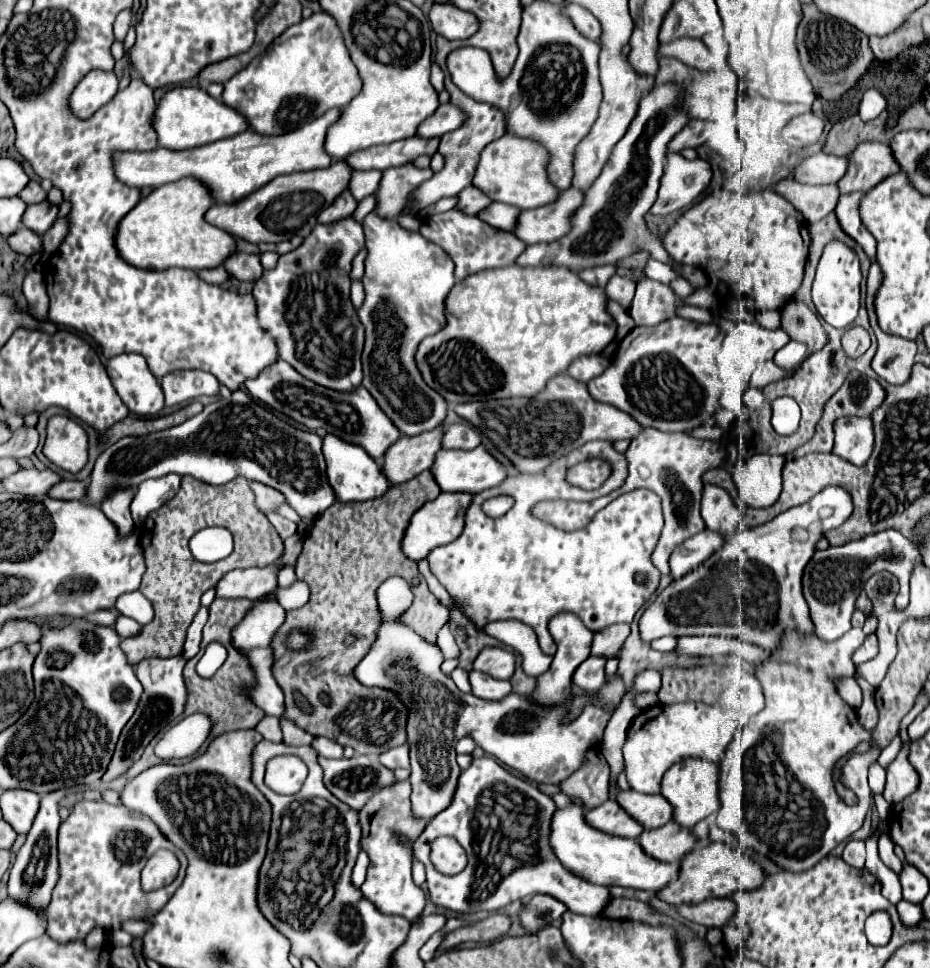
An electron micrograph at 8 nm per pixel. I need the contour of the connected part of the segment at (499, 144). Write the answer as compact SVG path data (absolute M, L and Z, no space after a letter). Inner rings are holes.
M504 135L486 145L486 149L482 151L473 185L482 189L492 201L508 203L522 211L536 209L556 201L556 197L560 195L560 191L554 189L554 185L548 181L546 165L548 165L548 151L542 145L536 145L536 141L528 141L516 135Z

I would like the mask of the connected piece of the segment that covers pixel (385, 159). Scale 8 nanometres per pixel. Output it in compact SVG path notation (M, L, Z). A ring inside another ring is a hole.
M410 137L404 141L396 141L392 145L376 145L372 149L364 149L360 153L352 153L348 157L348 165L358 171L370 171L370 169L392 169L406 163L412 163L420 155L432 157L438 151L440 139L424 139L424 137Z

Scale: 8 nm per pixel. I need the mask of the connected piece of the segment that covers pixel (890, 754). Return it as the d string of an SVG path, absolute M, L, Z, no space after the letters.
M898 735L892 740L892 742L881 751L881 754L878 758L878 763L886 769L886 767L894 760L898 751L901 747L901 737Z

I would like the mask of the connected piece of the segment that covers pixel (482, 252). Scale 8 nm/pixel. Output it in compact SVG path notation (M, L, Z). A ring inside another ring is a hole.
M450 209L446 213L436 213L430 215L422 225L420 225L420 235L438 247L442 247L450 259L454 261L454 277L456 281L462 281L464 277L484 271L484 269L494 269L494 267L508 267L514 263L514 259L524 251L526 243L520 241L514 233L494 229L488 223L480 221L478 217L470 217L460 213L458 209Z

